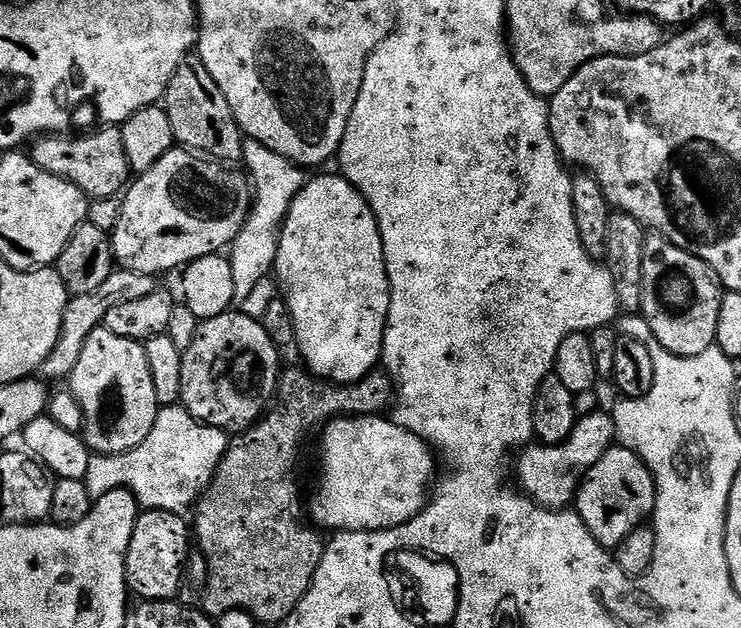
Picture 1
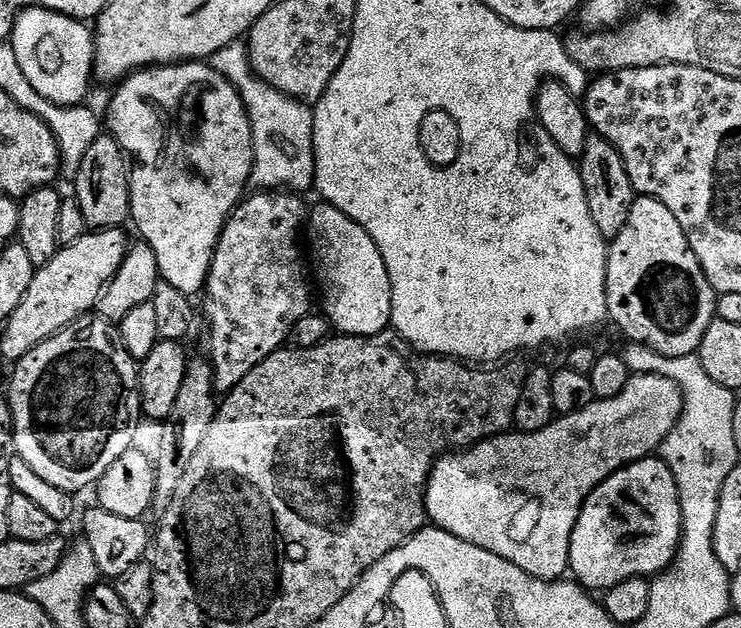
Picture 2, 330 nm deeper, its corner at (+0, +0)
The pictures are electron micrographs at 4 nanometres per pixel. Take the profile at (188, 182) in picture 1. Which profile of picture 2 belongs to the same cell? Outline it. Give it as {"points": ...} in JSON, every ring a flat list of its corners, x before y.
{"points":[[102,228,99,230,89,230,85,236,78,238,70,246,61,248,46,266,35,269,30,282,30,290,26,290,26,298,18,302,18,310,10,314,3,325,4,338,2,340,2,352,9,362,21,360,32,348,37,348,42,342,46,342,52,336,56,336,64,328,75,324,77,320,89,315,95,309,98,298,104,287,111,282,114,274,118,274,118,266,128,257,130,239,124,228]]}

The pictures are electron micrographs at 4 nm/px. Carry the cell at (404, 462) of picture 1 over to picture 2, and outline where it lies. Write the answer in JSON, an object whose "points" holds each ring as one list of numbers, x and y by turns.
{"points":[[648,370,641,374,633,374,626,390,622,394,617,394,614,398,594,401,586,410,578,410,578,414,561,416,552,421,546,430,537,432,522,432,513,430,502,436,495,436,489,440,482,441,472,448,465,448,457,451,455,454,445,454,437,460,432,468,432,473,428,476,428,488,424,491,424,501,428,511,428,519,435,527,446,530,454,534,454,538,462,538,462,542,470,542,474,546,482,546,482,550,490,550,490,554,498,554,498,558,506,558,506,562,514,562,518,570,526,570,539,580,559,580,569,571,570,565,570,542,574,534,574,526,580,517,580,511,584,508,584,503,588,501,588,495,606,478,613,476,619,468,624,468,627,464,634,463,635,460,643,460,651,457,659,449,674,426,680,421,680,415,684,409,684,395,680,393,680,387,670,378,659,376,655,370]]}

